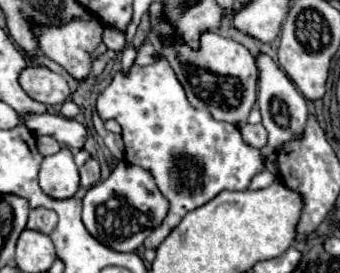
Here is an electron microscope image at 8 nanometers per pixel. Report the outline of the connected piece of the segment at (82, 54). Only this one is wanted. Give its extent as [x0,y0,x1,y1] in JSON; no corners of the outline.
[35,19,103,79]

